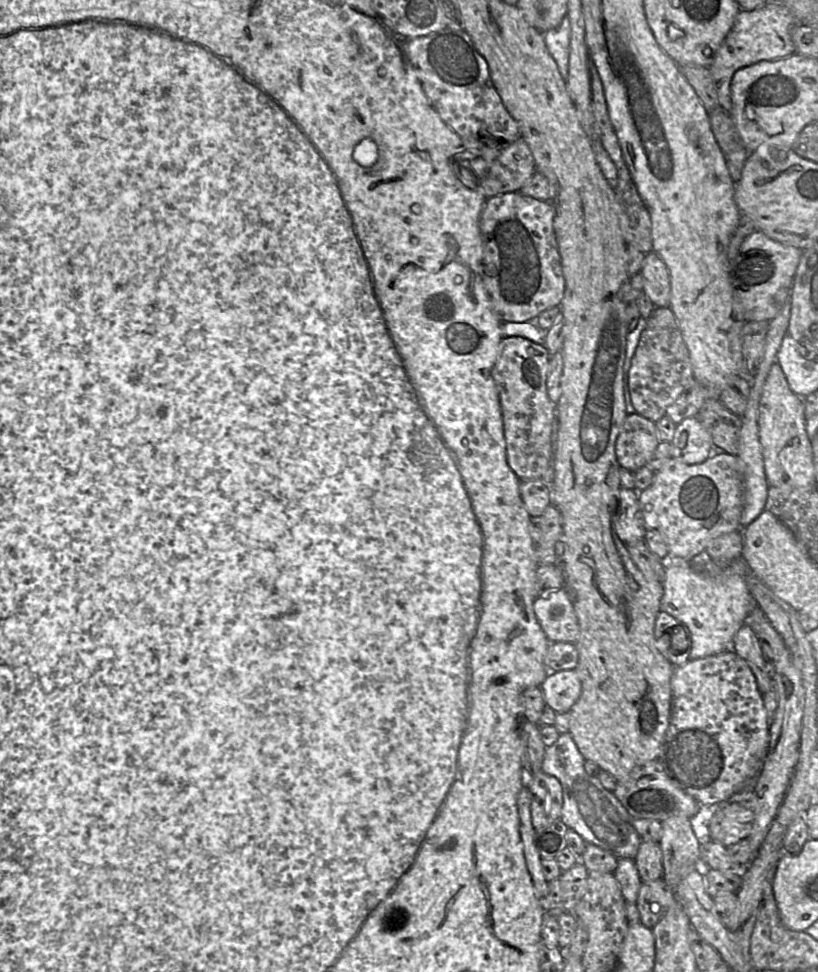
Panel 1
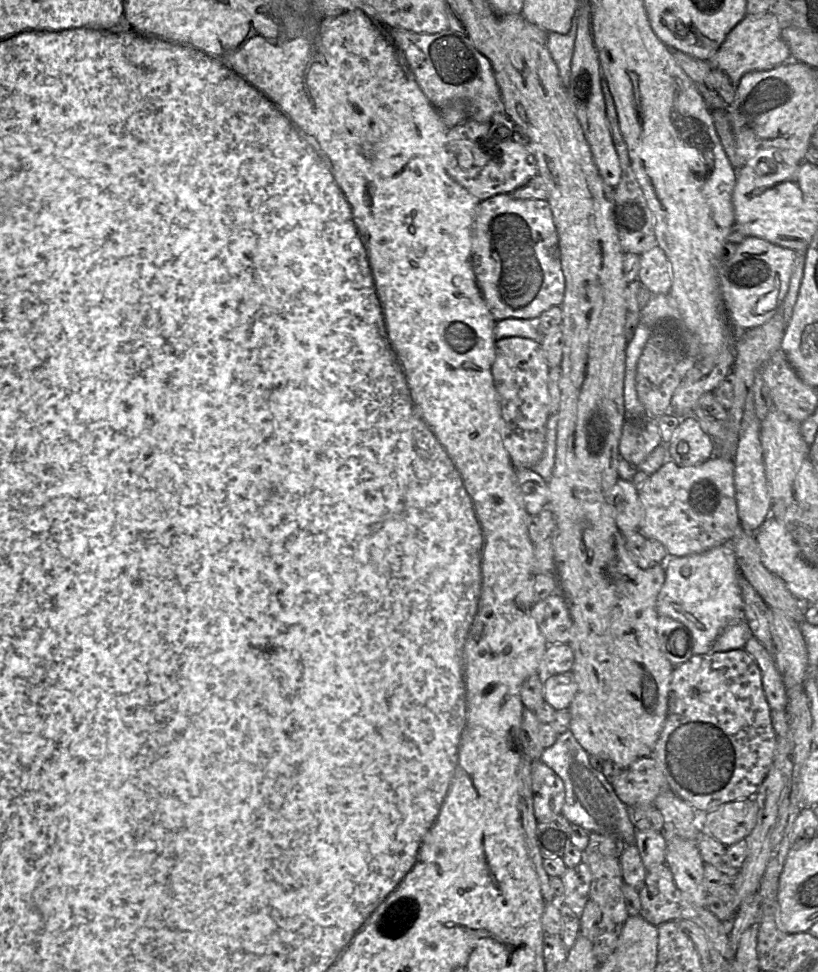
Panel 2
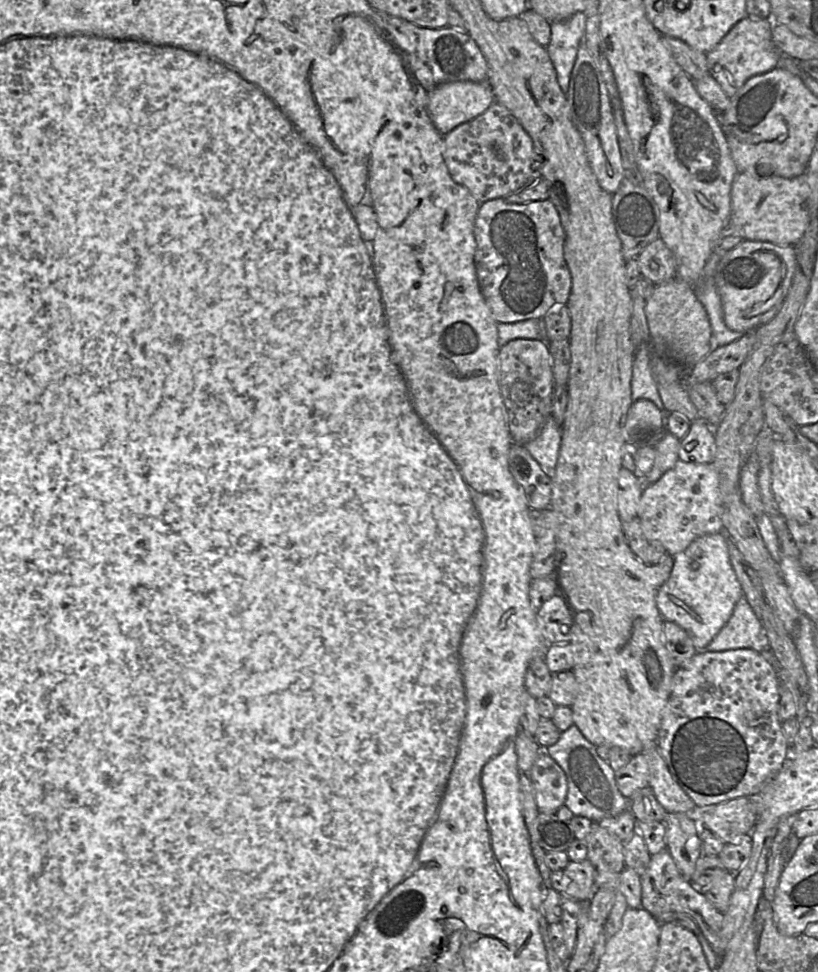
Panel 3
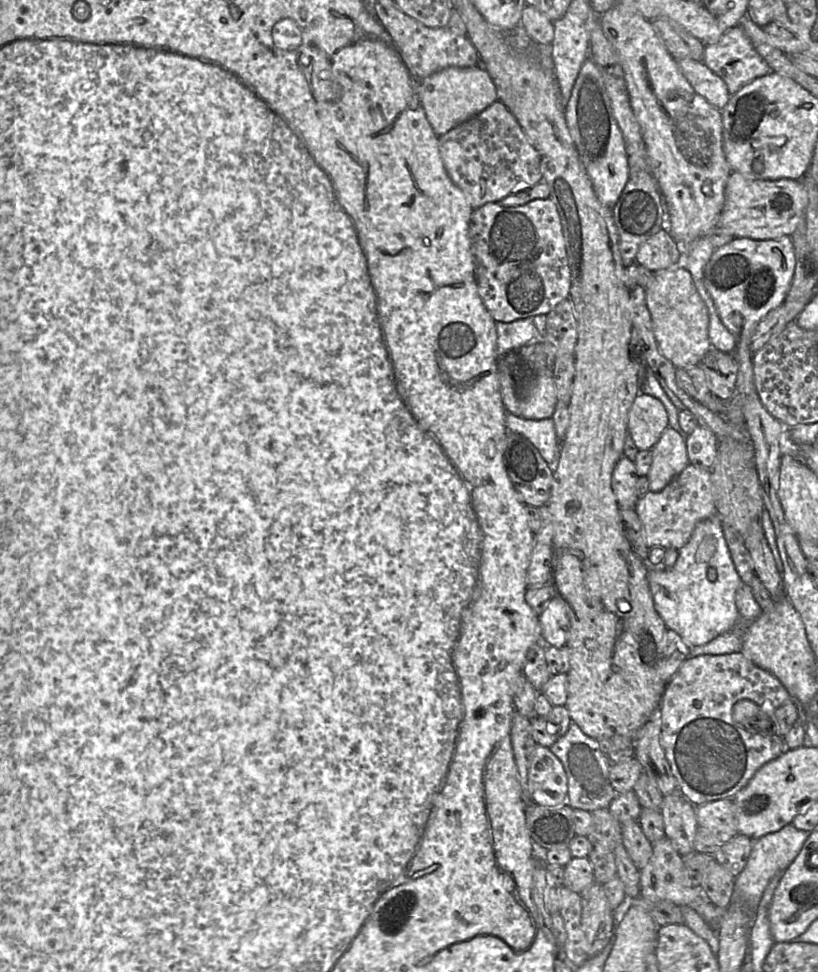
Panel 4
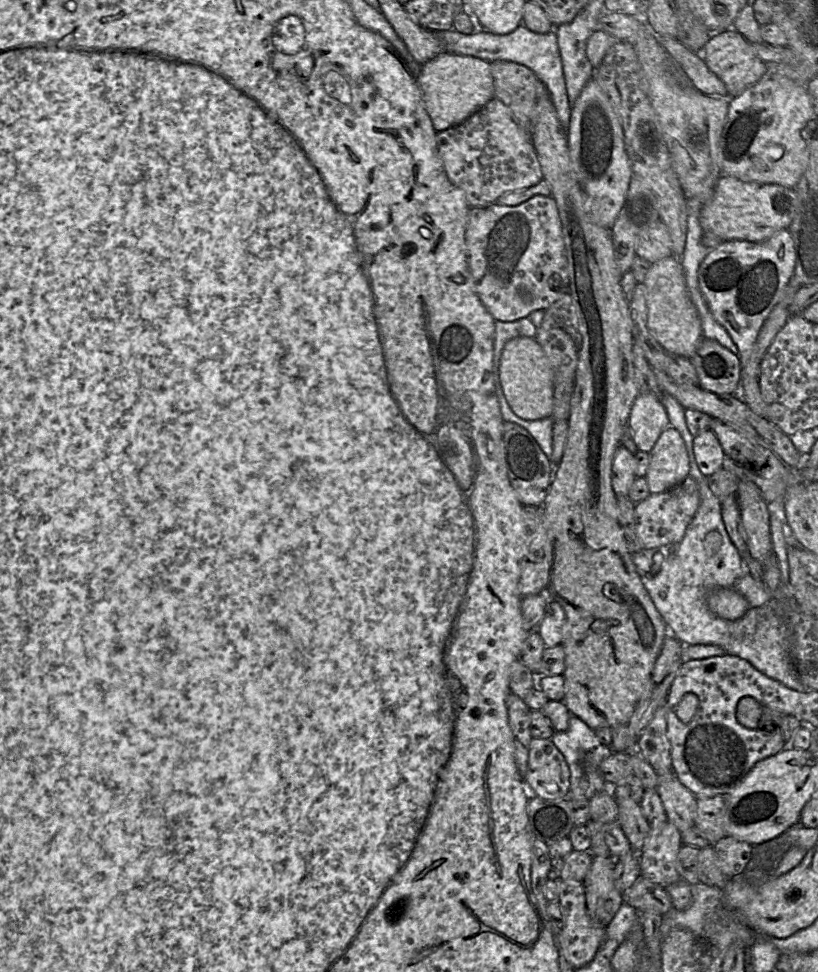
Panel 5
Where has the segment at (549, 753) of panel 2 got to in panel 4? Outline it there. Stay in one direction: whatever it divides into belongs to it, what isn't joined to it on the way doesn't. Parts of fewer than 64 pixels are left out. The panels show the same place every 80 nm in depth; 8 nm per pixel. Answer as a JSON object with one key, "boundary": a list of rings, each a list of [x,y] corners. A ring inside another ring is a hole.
{"boundary":[[[572,721],[568,731],[549,748],[561,761],[567,775],[568,797],[566,803],[573,809],[582,809],[589,812],[608,808],[617,793],[609,779],[611,762],[599,748],[598,741],[587,736]]]}

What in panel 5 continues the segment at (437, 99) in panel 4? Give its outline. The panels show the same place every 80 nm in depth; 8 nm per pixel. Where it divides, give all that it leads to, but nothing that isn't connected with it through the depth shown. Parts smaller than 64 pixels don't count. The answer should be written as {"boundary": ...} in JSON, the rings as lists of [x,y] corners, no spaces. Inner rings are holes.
{"boundary":[[[443,52],[421,66],[417,82],[436,133],[464,122],[494,98],[490,63],[471,56]]]}

